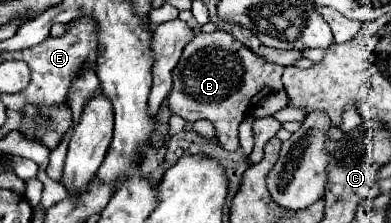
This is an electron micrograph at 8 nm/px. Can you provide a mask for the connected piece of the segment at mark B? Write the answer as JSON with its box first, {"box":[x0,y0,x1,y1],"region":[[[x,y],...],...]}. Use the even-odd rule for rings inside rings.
{"box":[168,33,282,149],"region":[[[198,33],[184,47],[180,63],[174,69],[174,87],[168,95],[172,113],[186,121],[208,119],[212,121],[218,141],[224,149],[238,149],[238,125],[248,109],[270,93],[282,89],[282,67],[262,61],[246,45],[236,41],[230,33]]]}

